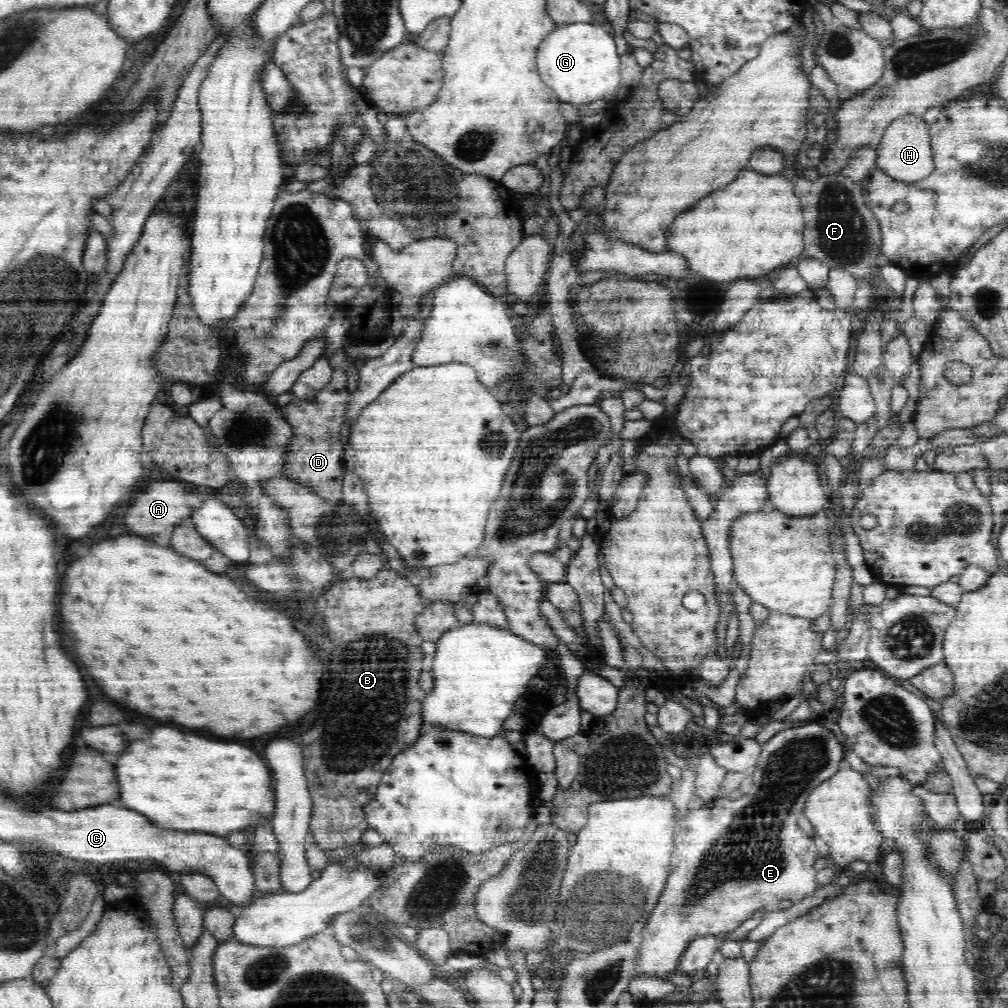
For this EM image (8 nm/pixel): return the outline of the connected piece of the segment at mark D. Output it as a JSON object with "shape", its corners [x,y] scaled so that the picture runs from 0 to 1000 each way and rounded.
{"shape":[[[331,367],[327,379],[313,389],[310,395],[293,394],[289,400],[278,404],[282,416],[290,422],[291,438],[286,447],[286,460],[282,462],[282,470],[310,485],[315,493],[335,497],[340,494],[340,470],[342,469],[341,441],[337,427],[341,422],[346,393],[344,373],[337,367]]]}

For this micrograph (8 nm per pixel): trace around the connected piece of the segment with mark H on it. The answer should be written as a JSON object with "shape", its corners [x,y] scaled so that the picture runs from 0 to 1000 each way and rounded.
{"shape":[[[897,114],[884,121],[869,148],[869,165],[881,175],[895,181],[906,182],[925,173],[928,167],[924,150],[922,124],[916,116]]]}

